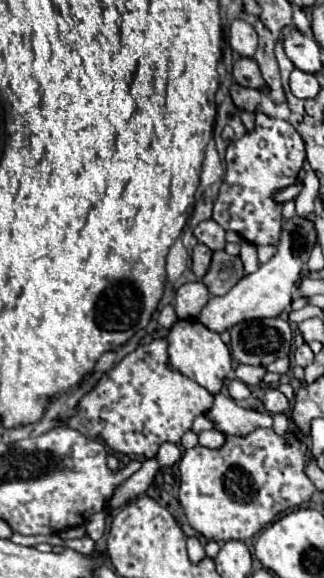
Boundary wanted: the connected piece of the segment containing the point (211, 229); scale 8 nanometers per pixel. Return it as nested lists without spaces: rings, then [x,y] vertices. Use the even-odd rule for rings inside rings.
[[[215,220],[199,222],[193,232],[195,232],[195,238],[207,248],[211,248],[213,252],[225,248],[225,230]]]

